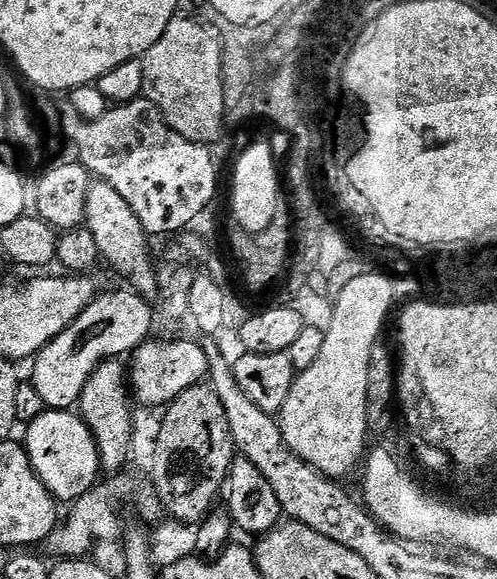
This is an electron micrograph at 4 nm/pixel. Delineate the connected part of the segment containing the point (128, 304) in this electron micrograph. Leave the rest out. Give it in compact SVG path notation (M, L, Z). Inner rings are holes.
M123 288L123 290L110 290L107 294L99 293L88 304L88 308L84 308L84 312L80 312L80 316L76 316L76 320L72 320L72 324L68 324L64 332L60 332L60 336L53 338L32 359L32 365L34 365L32 383L36 392L40 394L44 406L51 410L73 411L79 405L84 384L98 365L102 362L121 359L123 357L121 354L133 355L134 351L151 337L150 329L153 326L156 326L155 307L134 290Z

